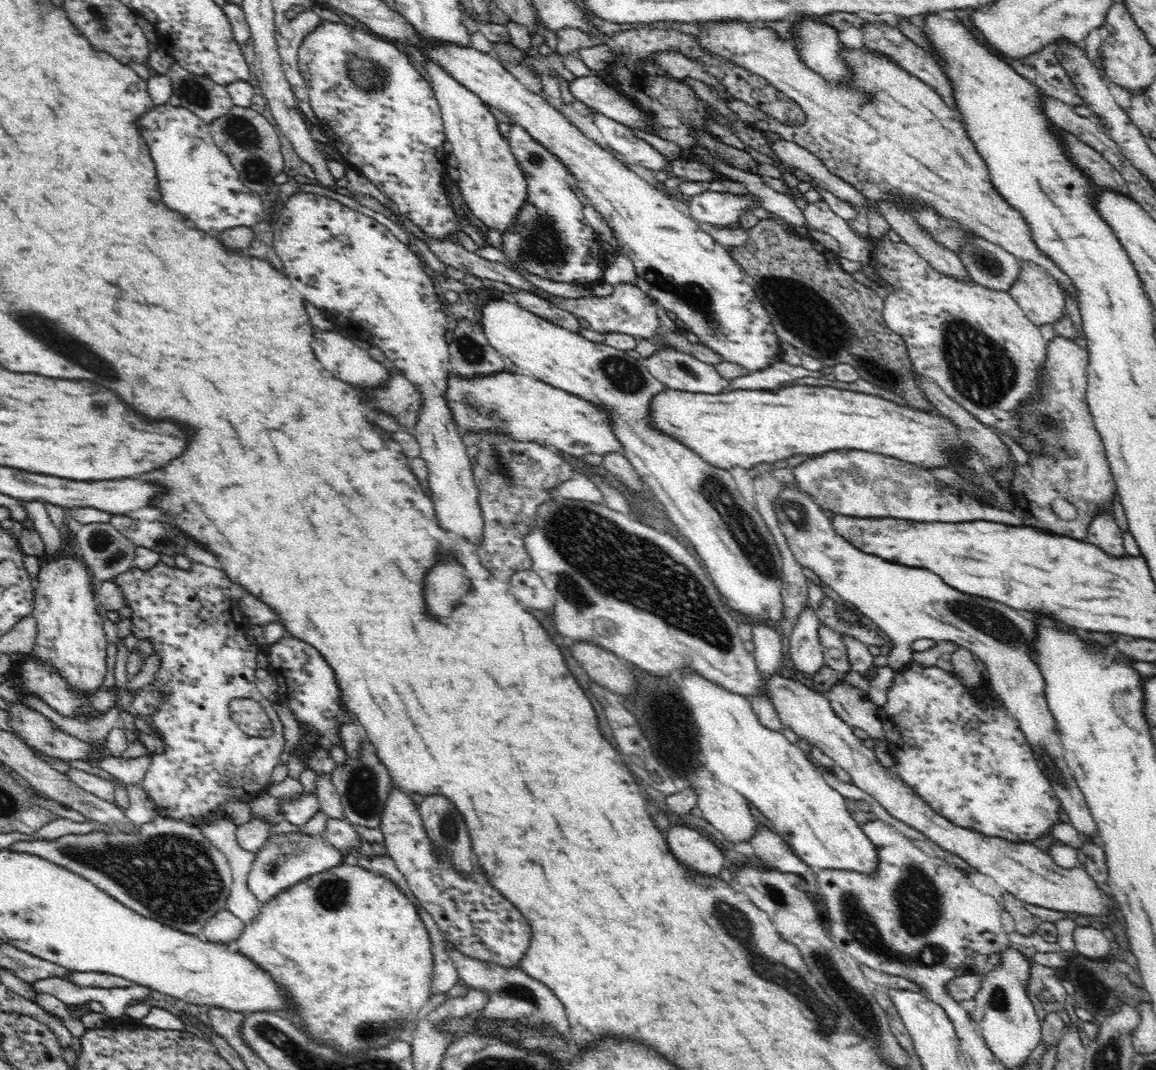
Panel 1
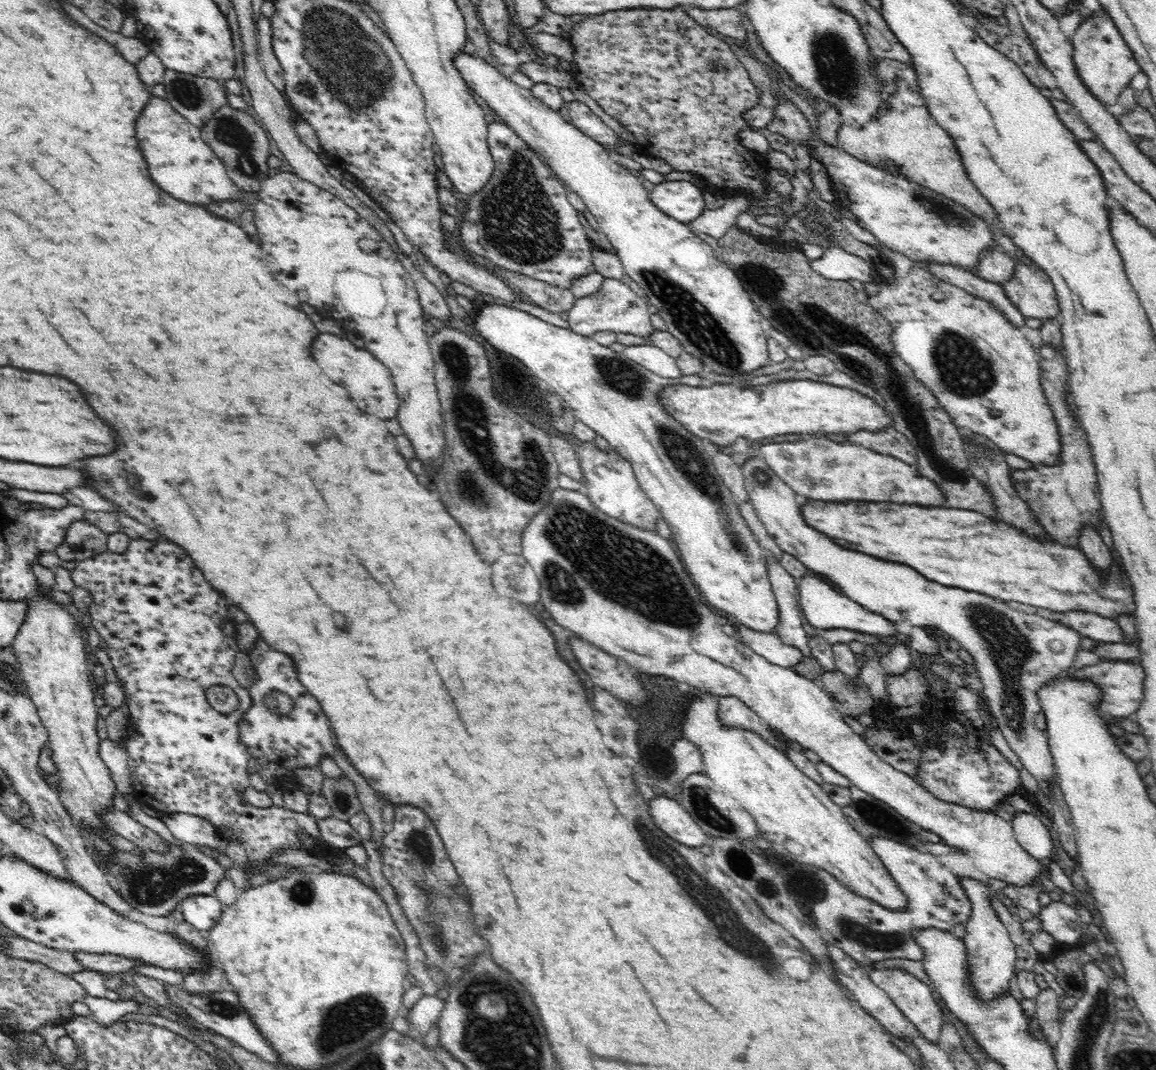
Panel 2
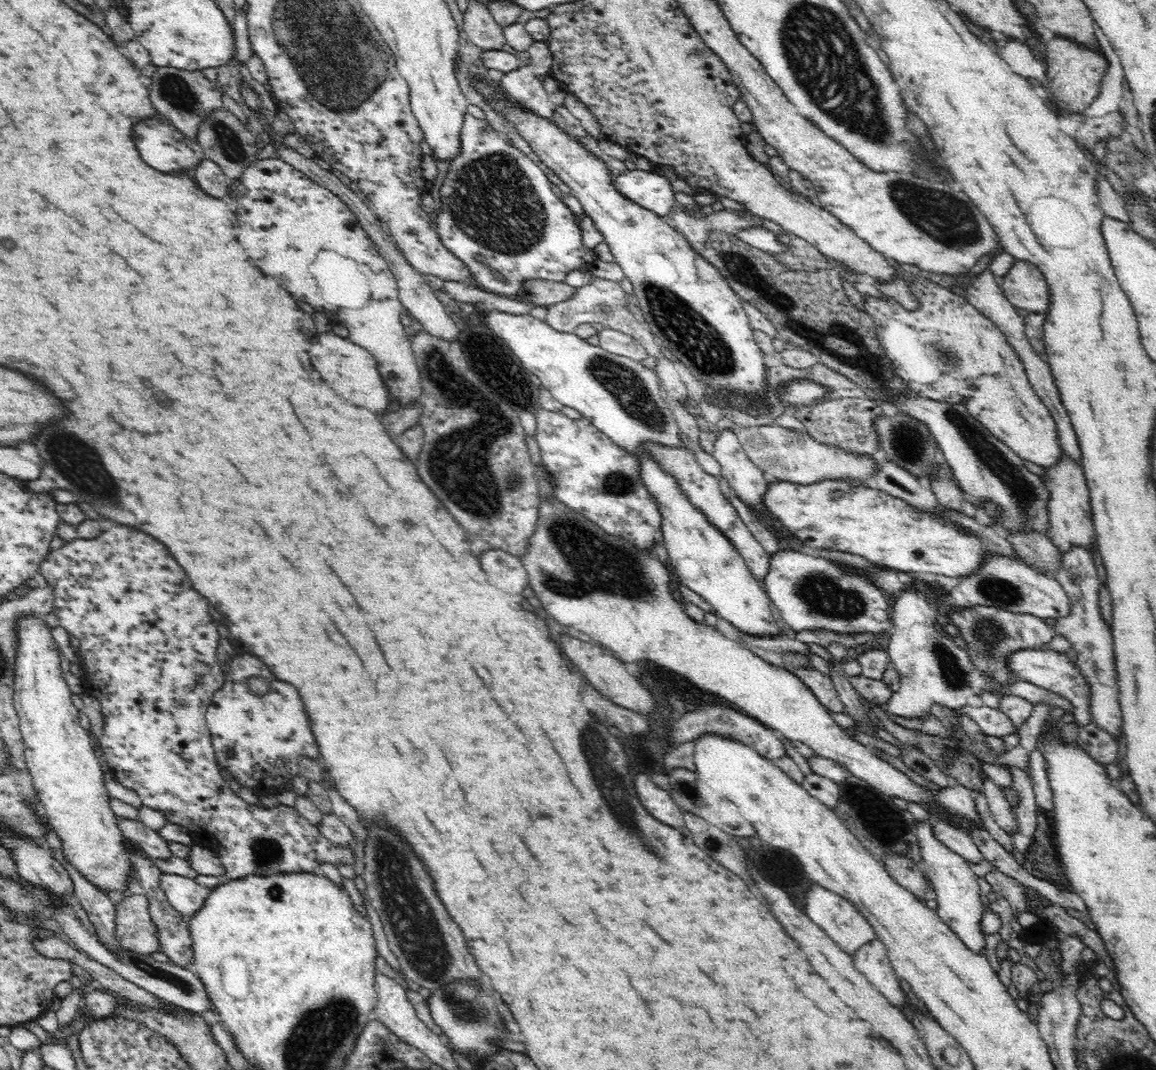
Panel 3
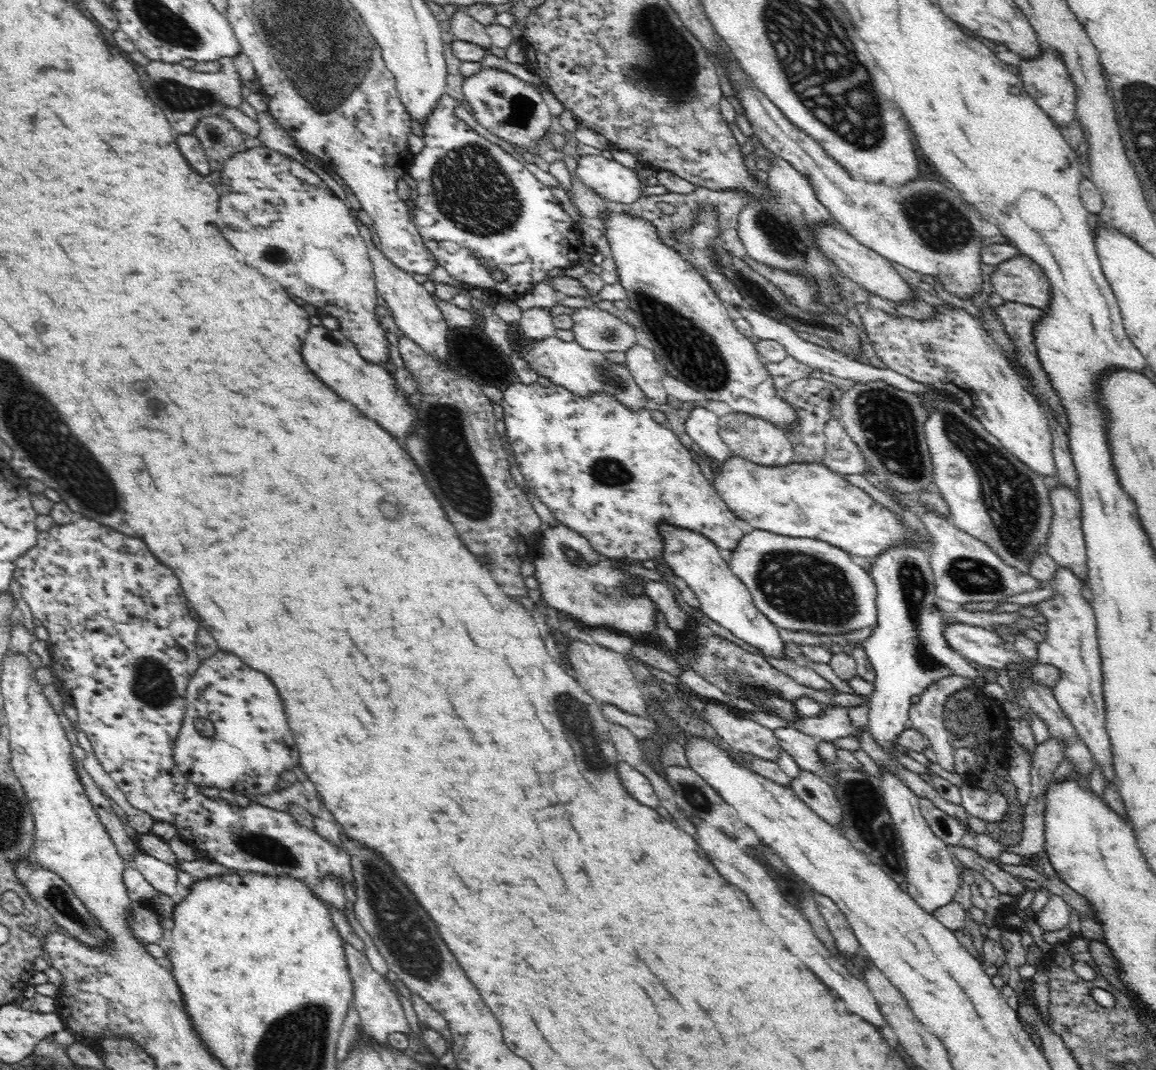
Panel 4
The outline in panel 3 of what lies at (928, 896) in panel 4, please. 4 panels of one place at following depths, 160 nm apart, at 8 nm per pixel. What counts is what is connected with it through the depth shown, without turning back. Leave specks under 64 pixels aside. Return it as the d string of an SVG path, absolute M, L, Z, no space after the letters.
M929 824L916 825L916 831L922 851L920 865L925 875L932 881L938 900L937 915L975 954L982 954L987 942L987 933L982 928L982 919L986 910L980 900L978 876L972 871L966 859L956 855L936 839L933 828Z

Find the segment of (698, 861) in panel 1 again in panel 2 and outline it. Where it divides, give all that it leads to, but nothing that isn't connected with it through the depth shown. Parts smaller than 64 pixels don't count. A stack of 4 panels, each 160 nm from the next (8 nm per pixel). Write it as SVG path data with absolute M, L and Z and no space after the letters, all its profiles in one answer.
M657 796L650 802L650 814L656 820L656 824L670 834L672 838L680 840L680 844L698 849L705 845L711 846L709 836L692 819L678 799Z

